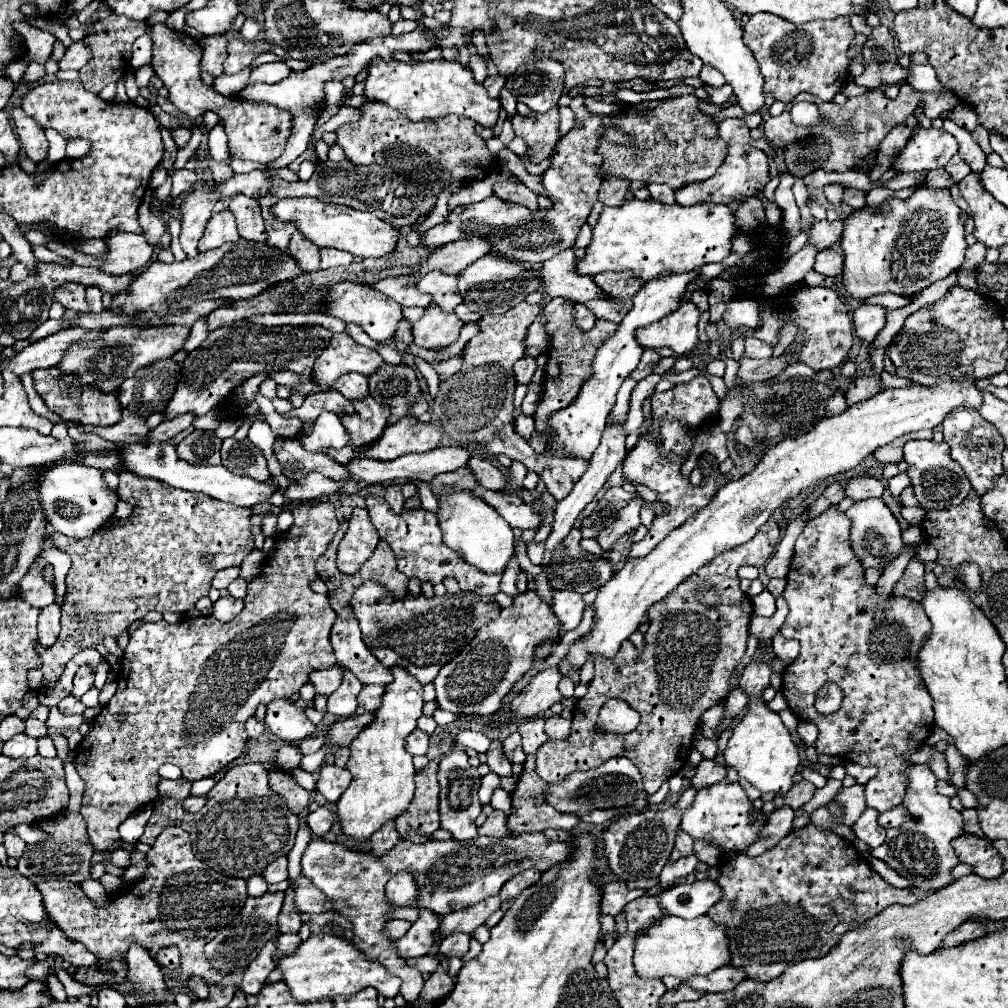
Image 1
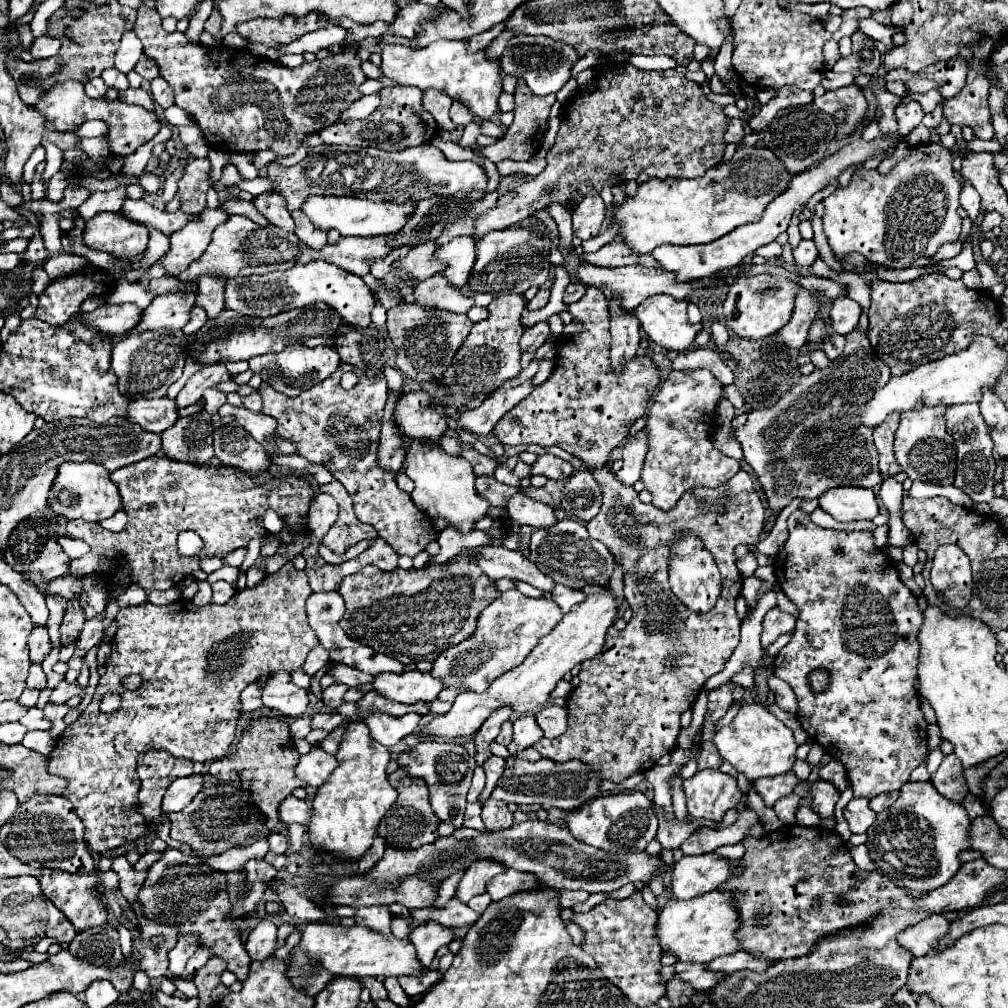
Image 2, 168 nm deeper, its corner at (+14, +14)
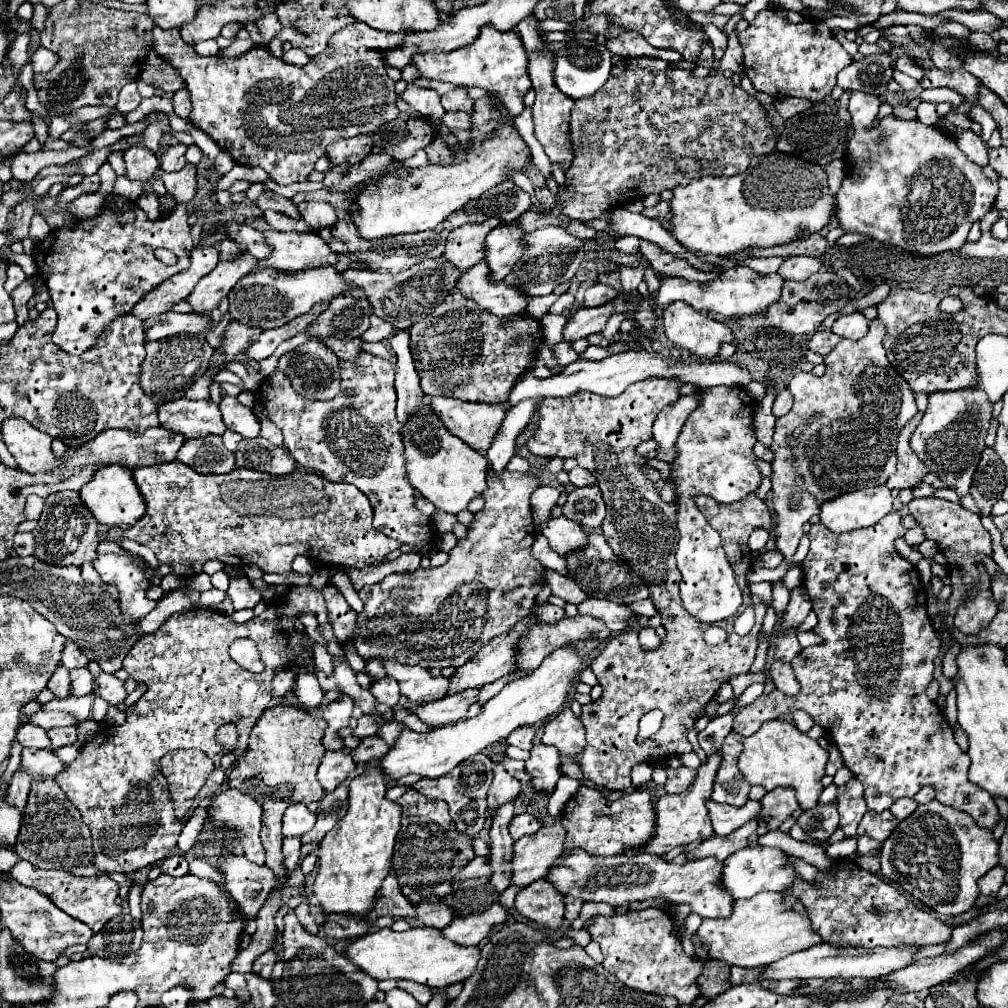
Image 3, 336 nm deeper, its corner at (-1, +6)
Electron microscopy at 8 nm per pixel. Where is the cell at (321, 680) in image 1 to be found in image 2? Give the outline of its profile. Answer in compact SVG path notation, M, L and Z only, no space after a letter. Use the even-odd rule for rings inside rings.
M337 664L329 674L335 678L335 682L347 684L349 688L361 686L361 684L371 684L373 682L373 676L371 674L365 674L365 672L357 670L357 668L351 668L351 666L345 666L345 664Z

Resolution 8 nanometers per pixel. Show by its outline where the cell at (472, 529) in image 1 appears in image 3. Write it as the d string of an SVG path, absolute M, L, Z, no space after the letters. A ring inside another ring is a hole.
M428 396L424 398L424 408L420 408L420 414L404 426L404 448L406 448L406 466L408 466L408 480L410 484L434 504L436 510L458 514L460 510L466 510L470 500L482 496L486 484L486 470L488 460L474 448L470 448L460 438L452 436L448 430L444 430L444 424L432 414L428 408Z

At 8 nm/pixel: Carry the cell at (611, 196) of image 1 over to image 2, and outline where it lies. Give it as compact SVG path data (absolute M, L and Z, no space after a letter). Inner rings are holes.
M591 190L587 198L573 210L573 232L581 240L599 236L601 222L605 218L605 204L597 190Z

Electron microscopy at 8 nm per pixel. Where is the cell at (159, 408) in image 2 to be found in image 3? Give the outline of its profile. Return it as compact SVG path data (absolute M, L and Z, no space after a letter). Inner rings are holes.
M186 398L166 402L158 408L158 420L162 428L182 434L184 438L224 434L226 430L218 404L208 398L200 402L192 402Z

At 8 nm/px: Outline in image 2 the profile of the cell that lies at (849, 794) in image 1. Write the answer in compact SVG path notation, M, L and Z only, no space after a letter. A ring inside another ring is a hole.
M817 780L811 788L811 810L817 812L821 818L833 818L835 802L839 800L839 792L833 784L825 780Z

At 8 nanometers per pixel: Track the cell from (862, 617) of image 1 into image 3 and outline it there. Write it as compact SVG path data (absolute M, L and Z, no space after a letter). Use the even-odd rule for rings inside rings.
M896 510L884 516L876 526L846 534L834 534L822 524L810 528L810 552L802 562L802 586L818 616L814 632L822 636L824 642L802 650L802 658L792 660L794 676L802 686L796 698L784 698L778 690L762 694L736 714L734 730L742 736L750 736L766 720L780 718L788 710L806 710L818 726L828 728L826 734L838 746L844 764L864 784L868 810L882 812L892 806L892 800L914 796L922 786L930 784L936 788L936 798L942 804L968 812L982 828L992 828L1000 818L994 798L968 780L970 758L954 742L954 732L942 710L926 696L926 686L934 674L934 660L940 652L940 638L926 612L926 592L922 590L916 566L894 550L894 540L904 536L904 532L906 528L900 524Z

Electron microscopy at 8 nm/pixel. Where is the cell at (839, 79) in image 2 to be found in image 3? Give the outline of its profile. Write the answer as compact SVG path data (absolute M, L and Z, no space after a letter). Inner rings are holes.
M930 88L930 90L922 90L922 94L918 98L922 102L932 102L932 104L940 104L940 102L960 104L960 102L964 102L960 98L960 94L954 92L954 90L950 90L950 88Z

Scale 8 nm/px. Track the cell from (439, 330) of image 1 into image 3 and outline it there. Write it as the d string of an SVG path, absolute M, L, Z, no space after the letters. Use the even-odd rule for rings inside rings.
M484 262L472 266L472 270L466 270L456 280L456 292L460 292L464 298L474 300L482 310L496 314L496 316L510 316L524 312L528 300L520 290L512 290L510 286L504 286L502 282L488 282L488 266Z

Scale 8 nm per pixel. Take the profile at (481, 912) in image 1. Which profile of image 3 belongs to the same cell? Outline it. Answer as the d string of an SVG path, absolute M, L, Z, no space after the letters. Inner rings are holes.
M552 824L548 828L540 828L532 836L522 836L514 842L512 852L512 886L528 886L546 876L552 862L564 850L564 828L560 824Z

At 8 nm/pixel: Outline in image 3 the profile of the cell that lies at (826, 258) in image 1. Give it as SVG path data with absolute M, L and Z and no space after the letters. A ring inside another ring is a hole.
M792 256L792 258L786 258L784 264L780 266L778 274L786 280L806 280L810 278L812 274L824 270L824 262L820 262L818 258L810 258L810 256Z

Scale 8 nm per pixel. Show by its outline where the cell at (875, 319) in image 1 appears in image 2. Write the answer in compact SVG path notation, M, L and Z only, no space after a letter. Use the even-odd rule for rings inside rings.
M849 296L837 298L829 314L829 324L837 334L849 334L857 326L859 316L861 316L861 306L855 300L851 300Z

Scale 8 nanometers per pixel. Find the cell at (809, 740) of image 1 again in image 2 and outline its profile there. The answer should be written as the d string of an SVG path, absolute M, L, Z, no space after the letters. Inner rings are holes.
M775 674L769 676L767 684L769 684L769 690L775 694L777 706L781 706L783 710L787 710L791 714L797 714L797 698L795 698L791 686L787 682L781 682L781 678L777 678Z

